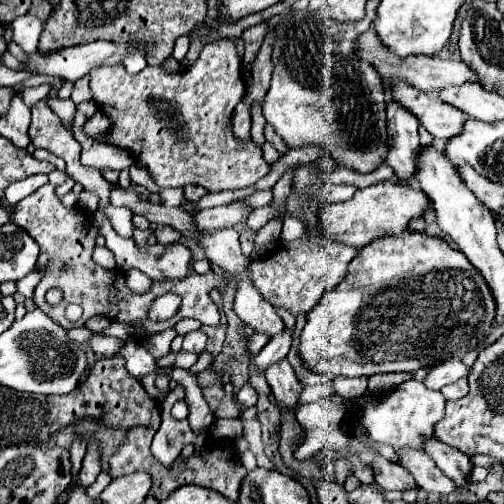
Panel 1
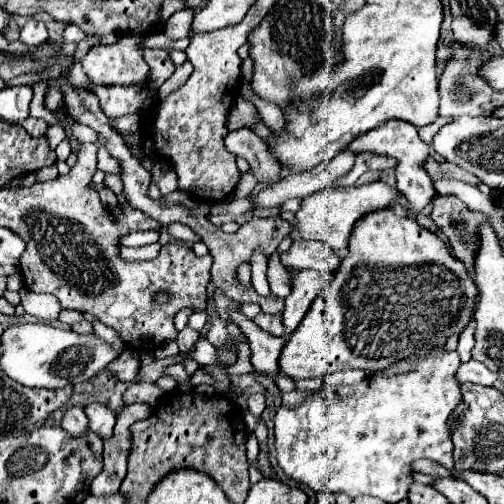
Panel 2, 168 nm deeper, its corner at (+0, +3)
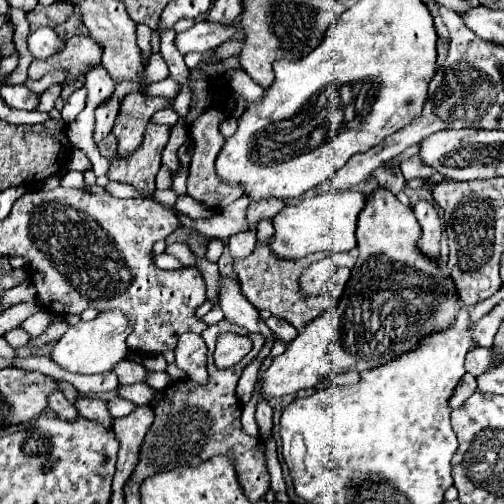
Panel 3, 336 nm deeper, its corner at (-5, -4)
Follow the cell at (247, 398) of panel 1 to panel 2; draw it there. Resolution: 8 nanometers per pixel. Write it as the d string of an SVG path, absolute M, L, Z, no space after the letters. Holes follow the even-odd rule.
M263 393L249 395L247 403L249 403L249 411L251 411L253 415L257 415L257 417L259 417L259 415L263 413L263 409L265 409L265 397L263 397Z

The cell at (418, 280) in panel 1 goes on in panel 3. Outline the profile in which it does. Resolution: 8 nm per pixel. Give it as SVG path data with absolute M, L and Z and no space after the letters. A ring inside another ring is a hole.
M384 188L376 190L358 216L356 240L358 260L352 268L352 276L344 288L338 306L326 310L322 316L312 320L308 328L288 344L286 352L274 358L272 366L262 374L264 398L278 398L286 394L296 394L304 388L314 388L318 382L332 378L340 372L362 372L388 364L398 356L412 352L416 344L420 344L426 336L434 332L444 332L454 324L454 310L458 310L456 284L440 270L440 264L434 258L428 258L420 252L420 224L414 218L410 206L400 204L400 200Z

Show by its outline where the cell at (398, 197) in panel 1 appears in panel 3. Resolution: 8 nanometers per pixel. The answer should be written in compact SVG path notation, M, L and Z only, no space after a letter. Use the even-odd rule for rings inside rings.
M358 190L324 192L312 198L304 198L296 204L288 204L274 216L274 242L272 252L280 258L296 260L314 252L350 252L356 246L356 218L366 206L366 194Z

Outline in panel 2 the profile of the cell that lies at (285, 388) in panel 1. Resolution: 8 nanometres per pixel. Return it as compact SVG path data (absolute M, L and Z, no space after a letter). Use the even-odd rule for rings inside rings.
M239 309L229 311L229 319L239 325L249 347L251 347L251 363L261 373L279 373L279 355L285 345L283 337L275 337L261 327L257 327L251 319L247 319Z

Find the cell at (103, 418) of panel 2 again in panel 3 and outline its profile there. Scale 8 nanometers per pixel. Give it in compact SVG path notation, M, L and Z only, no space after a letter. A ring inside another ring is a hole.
M78 396L76 398L76 408L78 408L82 418L94 420L94 422L102 424L104 428L112 428L112 424L114 424L114 418L108 412L108 404L102 402L102 400L90 400L90 398Z

